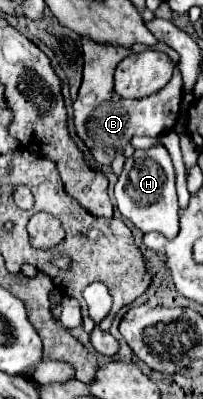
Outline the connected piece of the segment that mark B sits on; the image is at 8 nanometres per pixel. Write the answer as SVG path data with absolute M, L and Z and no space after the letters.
M82 37L82 53L84 53L84 77L82 87L78 91L78 99L74 101L74 125L80 139L90 147L92 157L98 165L110 165L114 157L130 145L134 135L144 137L160 137L168 133L176 125L180 101L182 101L182 75L178 67L174 67L170 83L166 83L158 93L142 97L142 99L122 99L114 91L114 69L118 61L122 61L132 51L146 51L146 45L132 45L132 47L112 47L100 45L88 37Z

